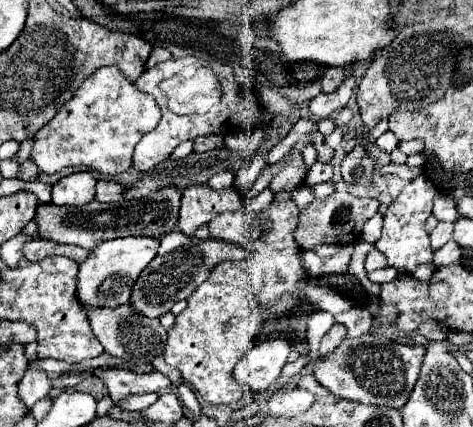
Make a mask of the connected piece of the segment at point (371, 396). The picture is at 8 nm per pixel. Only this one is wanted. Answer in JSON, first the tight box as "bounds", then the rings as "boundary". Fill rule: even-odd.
{"bounds":[313,332,427,410],"boundary":[[[367,332],[357,338],[345,336],[331,354],[325,354],[315,362],[313,374],[321,386],[331,390],[339,398],[399,410],[407,402],[411,388],[415,386],[425,352],[427,346],[405,346],[385,338],[379,332]]]}

